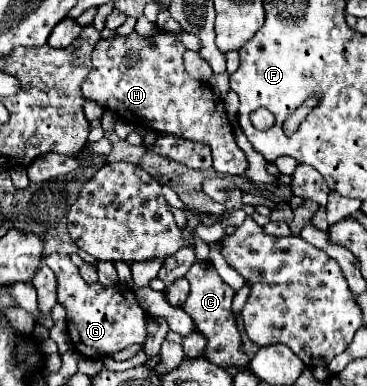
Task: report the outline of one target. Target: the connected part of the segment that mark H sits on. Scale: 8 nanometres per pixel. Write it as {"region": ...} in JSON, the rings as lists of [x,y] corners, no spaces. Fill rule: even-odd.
{"region":[[[133,32],[129,36],[101,38],[93,50],[93,56],[91,56],[93,68],[91,68],[89,76],[85,78],[85,82],[81,84],[81,92],[87,100],[95,100],[107,112],[115,112],[115,116],[127,120],[133,126],[145,126],[147,130],[153,130],[153,132],[173,134],[179,138],[187,138],[187,140],[211,146],[213,168],[221,174],[241,176],[241,174],[245,174],[249,164],[247,164],[245,154],[235,144],[223,100],[213,94],[209,84],[187,76],[187,70],[183,66],[183,52],[185,52],[185,46],[181,42],[177,42],[173,32],[159,32],[151,38],[139,36],[137,32]]]}

